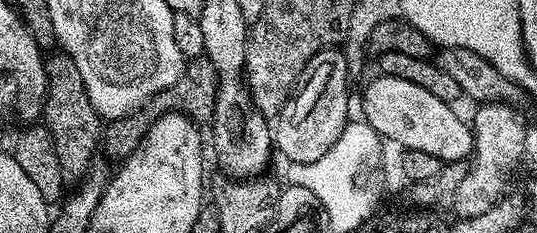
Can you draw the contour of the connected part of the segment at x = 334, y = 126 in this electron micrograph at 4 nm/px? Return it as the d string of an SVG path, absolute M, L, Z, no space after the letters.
M326 47L312 57L308 74L282 106L282 112L272 127L277 154L282 154L287 164L320 161L320 157L324 157L324 153L336 145L351 118L350 78L352 72L346 66L345 54L338 47Z

